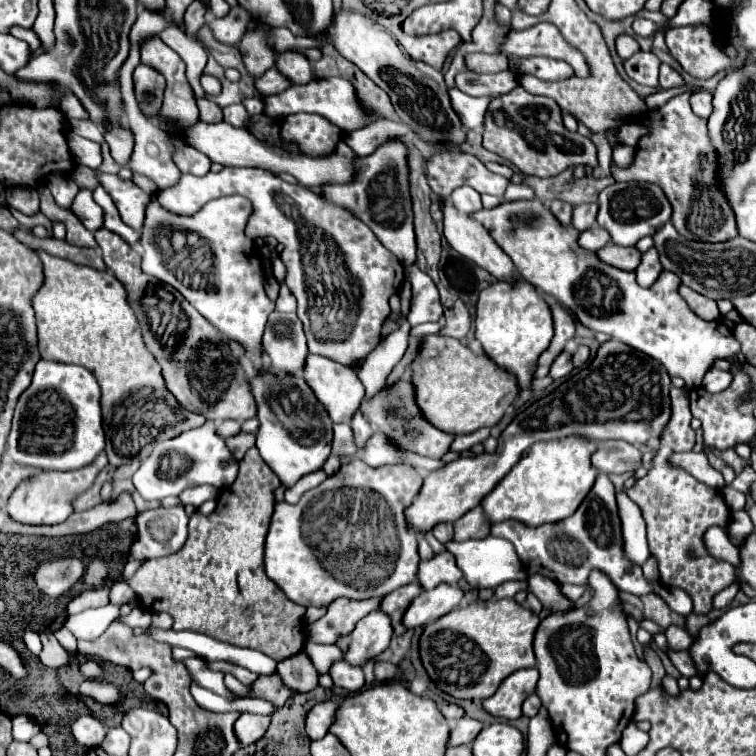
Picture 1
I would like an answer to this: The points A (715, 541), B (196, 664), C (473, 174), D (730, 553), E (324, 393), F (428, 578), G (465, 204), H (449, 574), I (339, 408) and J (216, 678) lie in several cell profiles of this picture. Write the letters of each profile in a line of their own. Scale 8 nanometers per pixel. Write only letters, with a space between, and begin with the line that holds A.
A D
B J
C
E I
F H
G

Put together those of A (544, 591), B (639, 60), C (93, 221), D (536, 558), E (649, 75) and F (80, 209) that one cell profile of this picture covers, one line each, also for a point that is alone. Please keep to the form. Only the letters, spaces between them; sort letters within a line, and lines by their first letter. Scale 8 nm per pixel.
A
B E
C F
D

